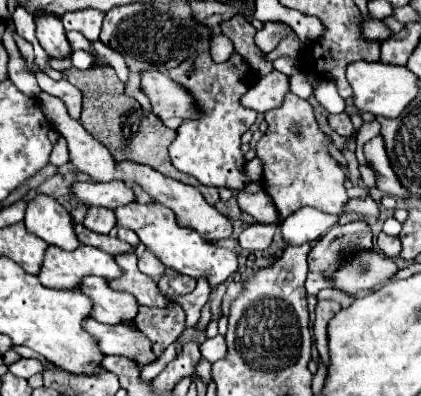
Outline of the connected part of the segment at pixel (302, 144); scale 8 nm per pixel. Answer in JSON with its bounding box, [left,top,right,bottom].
[255,94,349,222]

